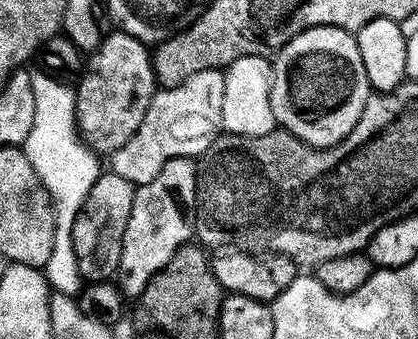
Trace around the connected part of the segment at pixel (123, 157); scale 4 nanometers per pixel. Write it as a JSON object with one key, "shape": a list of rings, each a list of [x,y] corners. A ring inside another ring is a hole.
{"shape":[[[207,69],[190,75],[181,85],[161,88],[152,96],[150,107],[134,136],[118,151],[110,154],[111,172],[133,185],[145,185],[162,171],[170,157],[199,158],[207,154],[217,140],[220,123],[220,96],[224,78],[220,69]]]}

